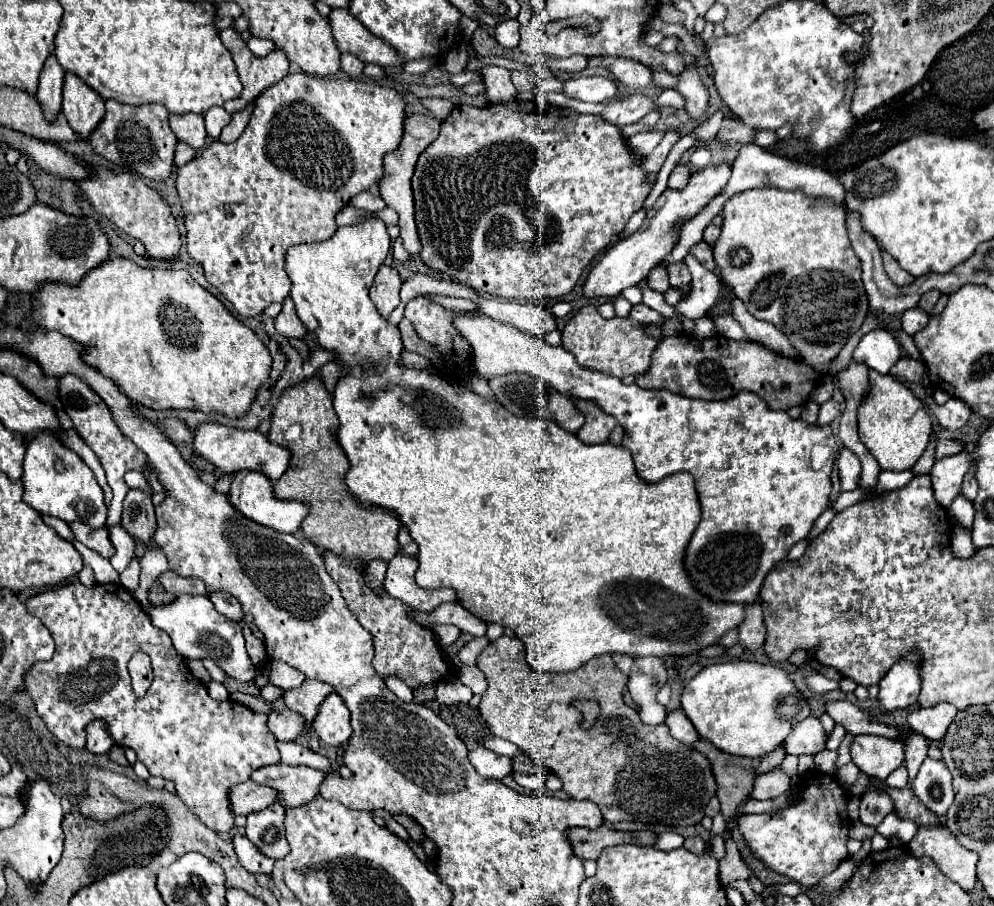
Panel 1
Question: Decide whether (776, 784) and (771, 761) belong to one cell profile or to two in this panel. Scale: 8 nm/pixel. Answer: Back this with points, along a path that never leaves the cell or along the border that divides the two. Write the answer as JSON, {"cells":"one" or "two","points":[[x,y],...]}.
{"cells":"two","points":[[756,776],[769,772],[770,770],[776,768],[776,766],[780,765]]}

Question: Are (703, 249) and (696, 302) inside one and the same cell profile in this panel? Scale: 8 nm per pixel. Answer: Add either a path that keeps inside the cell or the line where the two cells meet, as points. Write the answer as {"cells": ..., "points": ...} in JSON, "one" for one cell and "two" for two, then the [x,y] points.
{"cells":"two","points":[[690,253],[692,253],[704,265],[704,268],[707,268],[709,271],[715,272]]}

